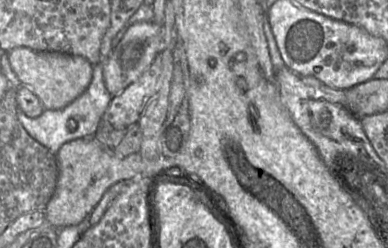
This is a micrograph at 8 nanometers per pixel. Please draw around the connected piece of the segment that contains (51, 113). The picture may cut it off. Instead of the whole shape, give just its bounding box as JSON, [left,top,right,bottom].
[17,58,112,154]

